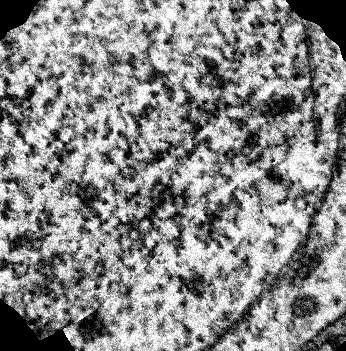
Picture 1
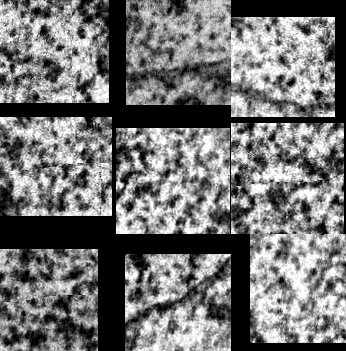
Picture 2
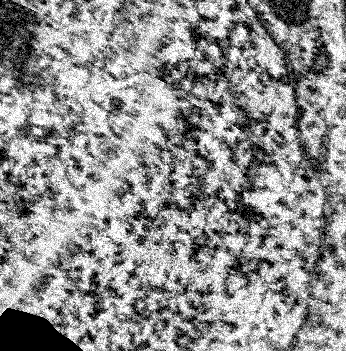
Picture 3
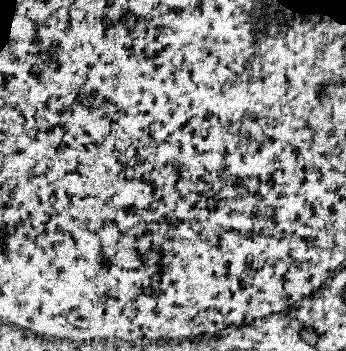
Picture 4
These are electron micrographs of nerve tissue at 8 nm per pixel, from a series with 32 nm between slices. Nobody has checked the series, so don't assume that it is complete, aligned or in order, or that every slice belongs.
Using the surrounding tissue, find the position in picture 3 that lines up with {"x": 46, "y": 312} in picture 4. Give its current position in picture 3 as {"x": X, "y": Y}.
{"x": 272, "y": 335}

